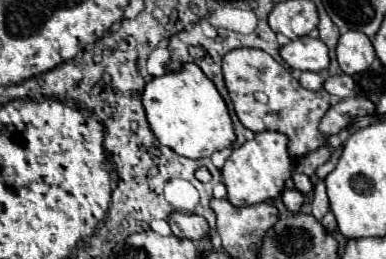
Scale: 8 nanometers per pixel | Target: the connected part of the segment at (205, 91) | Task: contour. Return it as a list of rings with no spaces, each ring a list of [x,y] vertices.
[[[186,63],[178,73],[166,73],[162,77],[154,77],[142,95],[142,105],[146,109],[148,125],[154,137],[174,153],[188,159],[210,157],[214,151],[222,151],[232,147],[236,141],[232,119],[228,115],[228,107],[206,75],[202,75],[200,67],[194,63]]]

